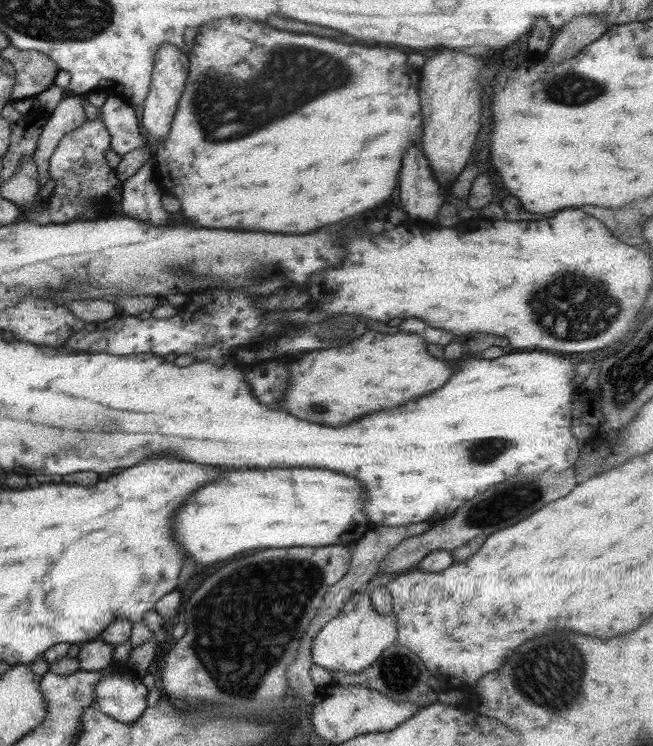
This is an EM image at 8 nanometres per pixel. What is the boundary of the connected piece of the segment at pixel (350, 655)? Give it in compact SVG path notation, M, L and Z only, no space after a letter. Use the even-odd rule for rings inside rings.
M366 591L358 593L353 604L345 604L339 614L327 621L313 637L310 655L313 664L331 671L357 674L371 666L375 659L396 640L396 620L394 614L383 616L373 610Z

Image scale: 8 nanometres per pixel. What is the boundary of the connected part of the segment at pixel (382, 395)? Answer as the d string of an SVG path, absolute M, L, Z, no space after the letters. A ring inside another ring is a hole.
M373 330L347 346L315 350L299 360L287 360L287 368L291 384L283 394L281 406L299 420L327 424L331 428L349 424L367 412L397 408L407 400L415 400L415 396L425 396L427 392L441 388L453 372L445 362L439 362L425 352L423 338L415 334L385 336Z

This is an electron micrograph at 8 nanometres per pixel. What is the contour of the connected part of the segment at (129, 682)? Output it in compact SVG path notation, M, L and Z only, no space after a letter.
M124 664L115 665L118 670L114 670L110 676L105 676L95 685L93 707L105 716L117 720L119 723L129 725L135 723L146 710L148 690L137 678L136 672L129 670L127 666L121 666Z

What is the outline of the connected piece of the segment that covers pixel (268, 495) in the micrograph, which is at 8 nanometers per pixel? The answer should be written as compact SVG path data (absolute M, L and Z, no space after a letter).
M273 468L273 470L245 470L227 472L223 478L199 488L187 502L175 510L173 530L175 538L195 562L207 566L225 560L237 552L261 548L311 548L331 544L352 547L373 525L363 516L363 488L359 480L321 470L321 468Z

